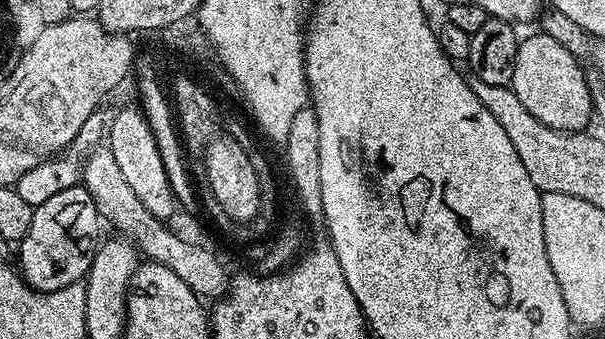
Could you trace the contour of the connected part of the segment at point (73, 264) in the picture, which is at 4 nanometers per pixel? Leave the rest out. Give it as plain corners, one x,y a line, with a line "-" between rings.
83,186
62,190
62,194
54,194
54,198
35,205
30,230
26,230
18,242
18,272
24,283
35,292
53,292
81,283
88,275
102,240
100,224
100,211
88,189

